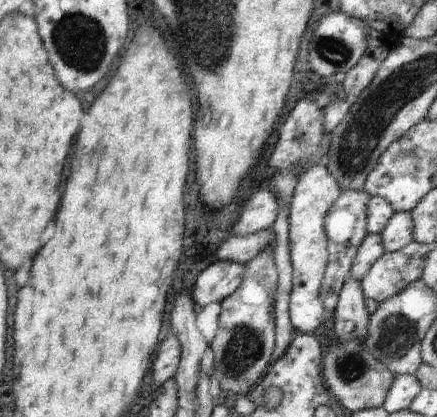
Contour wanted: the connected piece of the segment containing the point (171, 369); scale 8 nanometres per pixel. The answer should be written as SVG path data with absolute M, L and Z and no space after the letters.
M169 335L157 349L153 361L153 379L163 385L173 379L181 361L181 343L176 335Z

